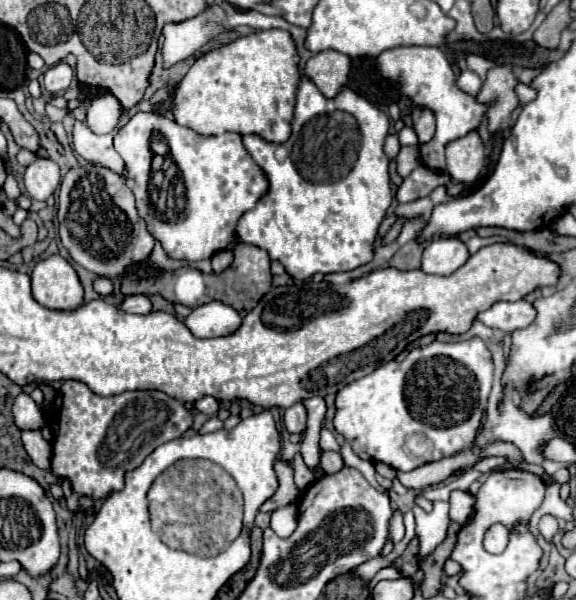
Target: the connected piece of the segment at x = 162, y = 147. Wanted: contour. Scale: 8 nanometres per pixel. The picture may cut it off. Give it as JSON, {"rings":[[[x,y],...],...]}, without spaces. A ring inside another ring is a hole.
{"rings":[[[140,111],[124,127],[120,127],[114,137],[114,149],[124,159],[124,179],[136,197],[138,215],[146,221],[146,227],[162,245],[166,255],[178,261],[210,259],[216,251],[232,245],[236,241],[238,217],[254,209],[254,205],[262,197],[266,197],[270,187],[270,183],[266,181],[266,173],[262,173],[262,169],[254,163],[238,133],[204,137],[154,111]]]}

